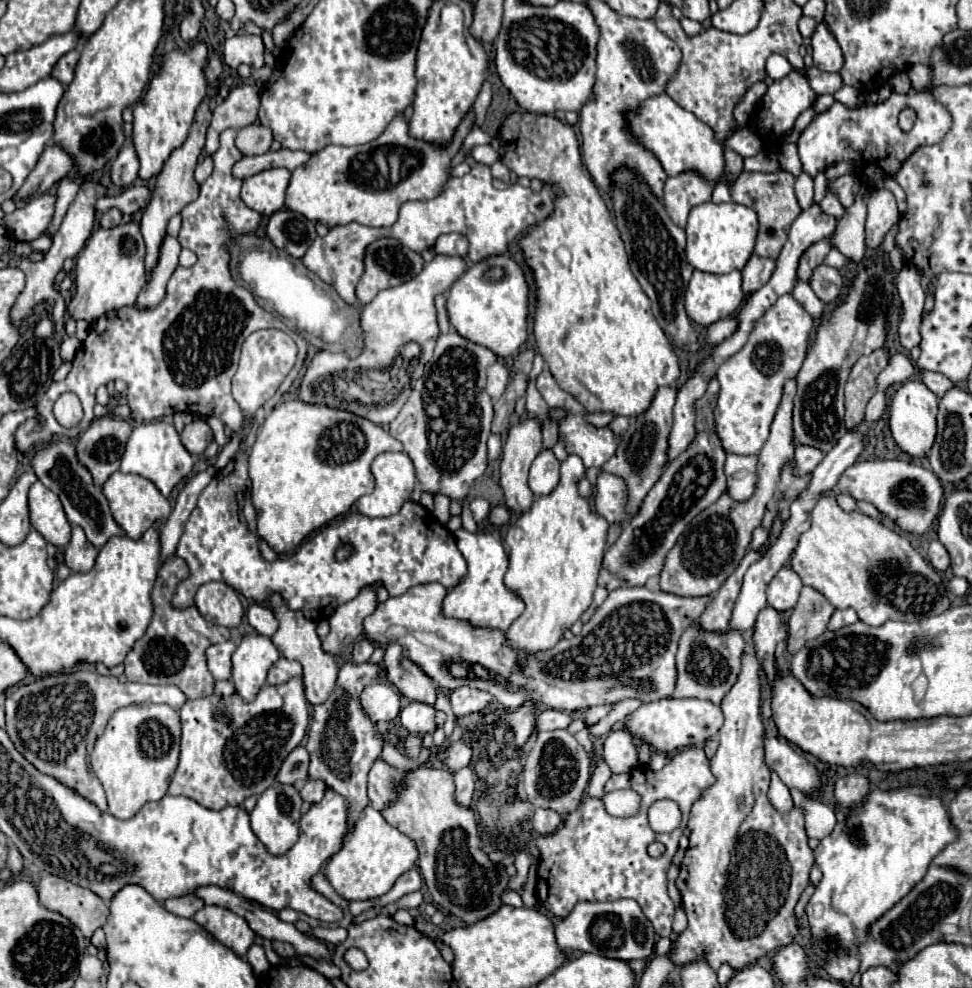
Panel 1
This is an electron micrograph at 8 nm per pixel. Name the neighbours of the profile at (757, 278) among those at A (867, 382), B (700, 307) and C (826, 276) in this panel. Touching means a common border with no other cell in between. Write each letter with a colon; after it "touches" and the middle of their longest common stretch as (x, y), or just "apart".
A: apart
B: touches (741, 284)
C: apart

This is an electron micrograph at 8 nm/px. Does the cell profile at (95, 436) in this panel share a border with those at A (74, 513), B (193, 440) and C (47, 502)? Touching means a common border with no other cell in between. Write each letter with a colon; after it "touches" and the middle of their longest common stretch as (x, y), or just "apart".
A: touches (85, 467)
B: apart
C: apart

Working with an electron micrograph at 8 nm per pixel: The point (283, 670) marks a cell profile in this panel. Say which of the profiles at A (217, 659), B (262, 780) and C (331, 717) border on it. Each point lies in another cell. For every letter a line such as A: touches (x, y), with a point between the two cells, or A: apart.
A: apart
B: touches (284, 682)
C: apart

